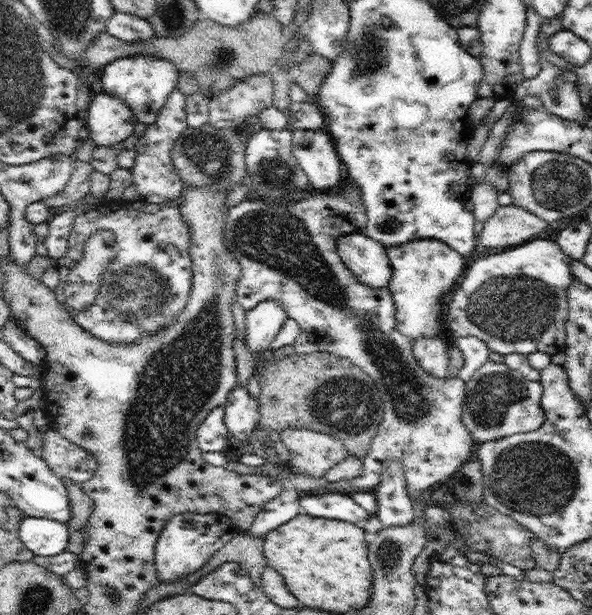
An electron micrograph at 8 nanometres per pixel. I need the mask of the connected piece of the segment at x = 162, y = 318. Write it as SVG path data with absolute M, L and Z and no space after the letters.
M123 199L103 201L98 209L91 208L73 220L72 229L68 236L68 248L66 254L56 259L56 268L60 274L66 274L66 270L72 269L83 257L83 248L92 234L98 234L99 230L106 230L114 234L116 243L115 258L105 272L105 280L100 288L97 299L88 310L76 310L66 302L62 285L53 291L57 296L57 301L63 304L67 313L92 335L101 338L108 344L121 345L130 344L142 340L145 336L153 335L161 328L171 325L177 321L178 315L186 306L186 301L190 296L192 288L193 270L190 256L190 232L186 219L181 211L182 199L171 200L166 204L150 204L144 200L125 201Z

